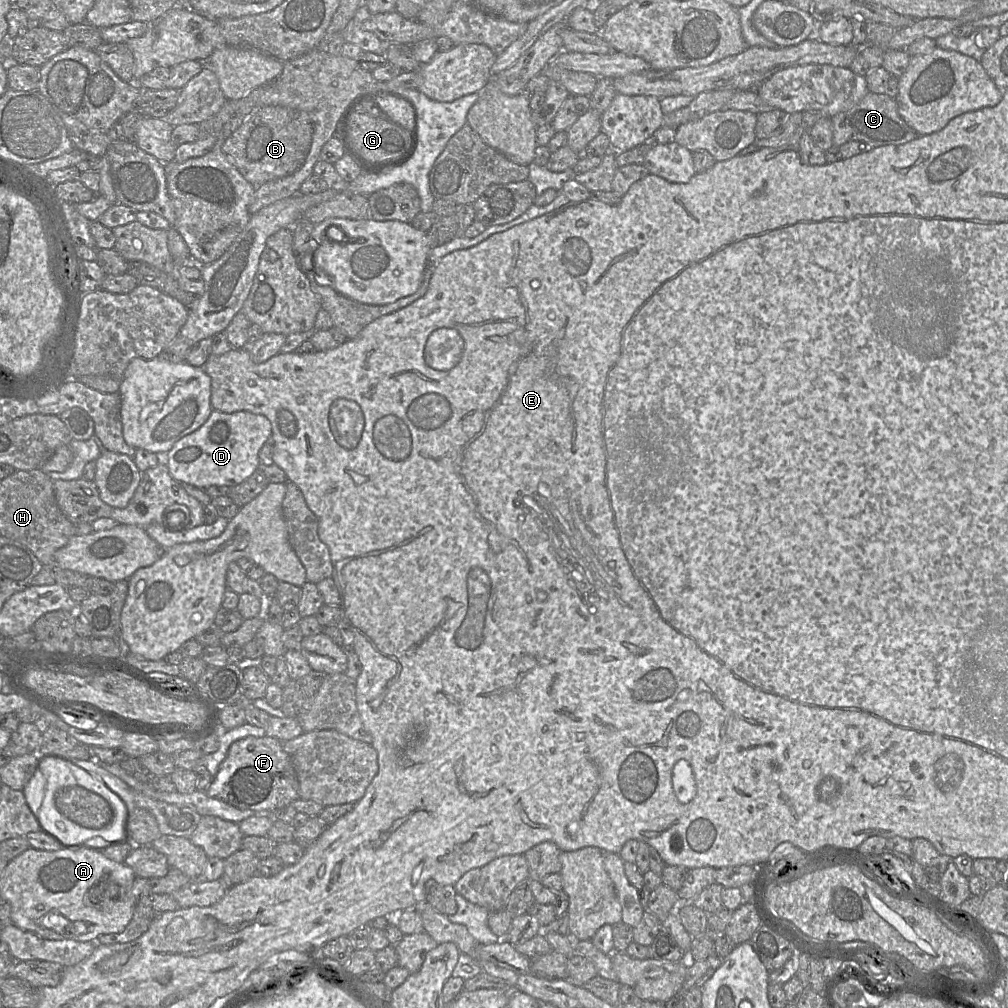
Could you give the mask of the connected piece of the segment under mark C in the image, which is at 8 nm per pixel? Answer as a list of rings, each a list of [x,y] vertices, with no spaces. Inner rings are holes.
[[[868,92],[856,105],[830,118],[833,127],[833,146],[849,141],[864,141],[873,148],[888,144],[903,144],[915,139],[918,134],[900,116],[897,102],[886,93]]]

